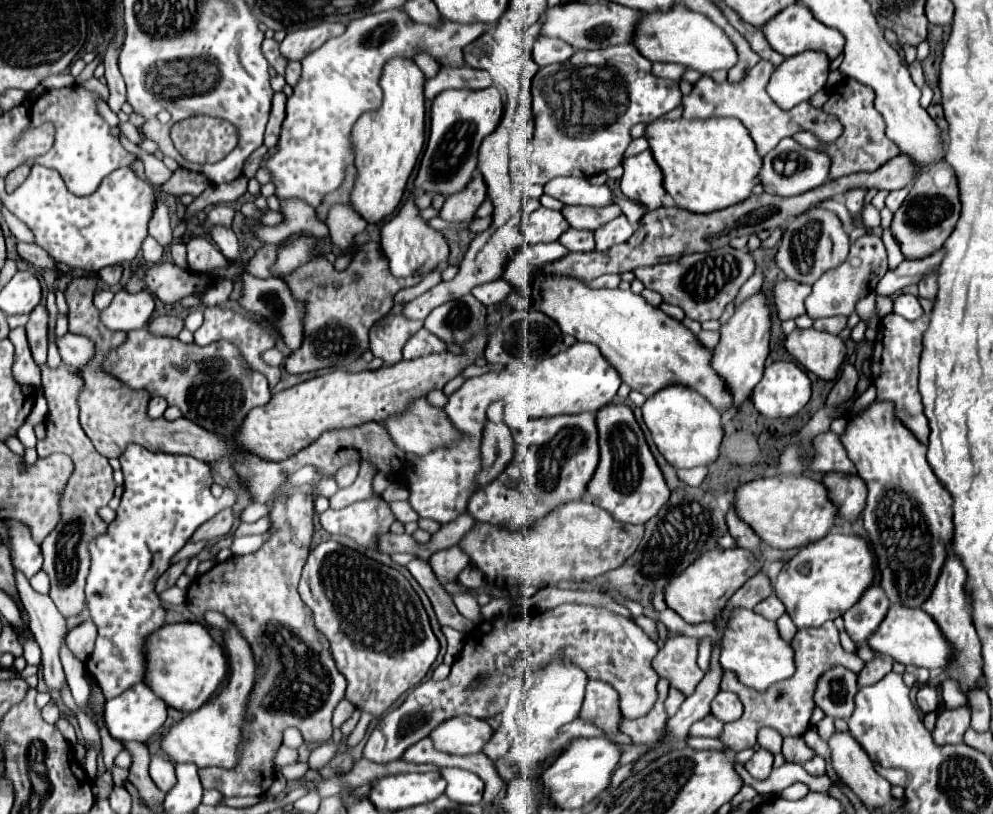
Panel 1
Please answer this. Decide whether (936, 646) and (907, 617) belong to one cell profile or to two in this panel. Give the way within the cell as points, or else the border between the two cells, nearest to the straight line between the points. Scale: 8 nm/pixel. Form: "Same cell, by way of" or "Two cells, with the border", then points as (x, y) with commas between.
Same cell, by way of (933, 648)

